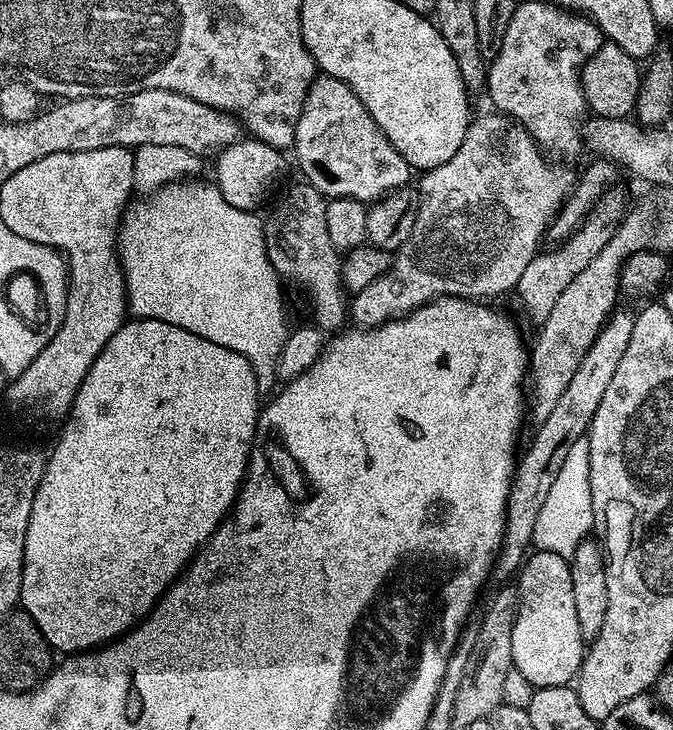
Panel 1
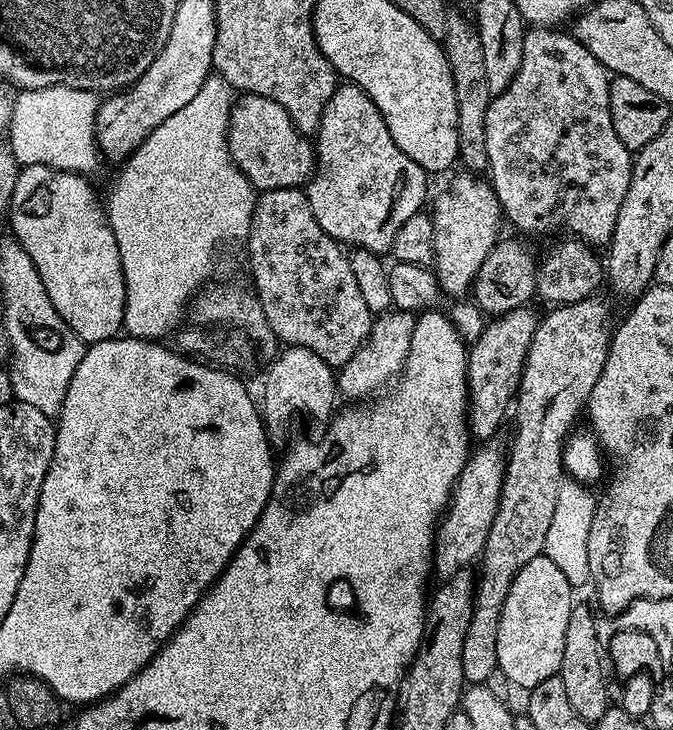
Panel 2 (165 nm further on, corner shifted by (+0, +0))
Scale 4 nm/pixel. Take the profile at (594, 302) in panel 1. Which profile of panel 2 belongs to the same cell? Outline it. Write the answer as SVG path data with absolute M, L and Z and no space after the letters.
M500 438L483 441L480 449L469 455L462 474L452 488L452 498L446 515L439 521L434 541L434 572L440 578L447 578L455 572L463 572L468 563L475 561L486 546L490 526L498 512L500 491L504 481L506 463L506 444Z

